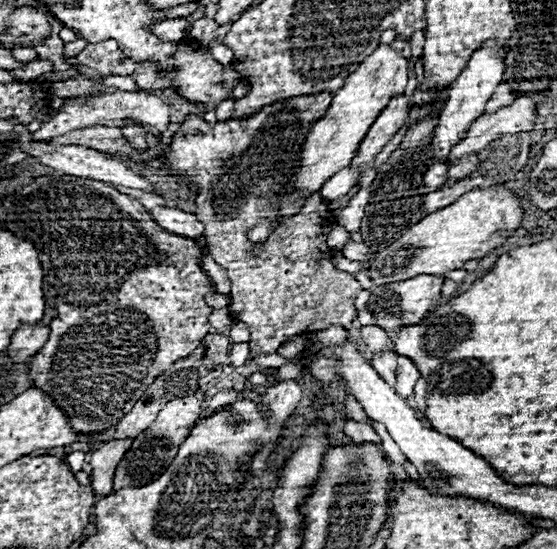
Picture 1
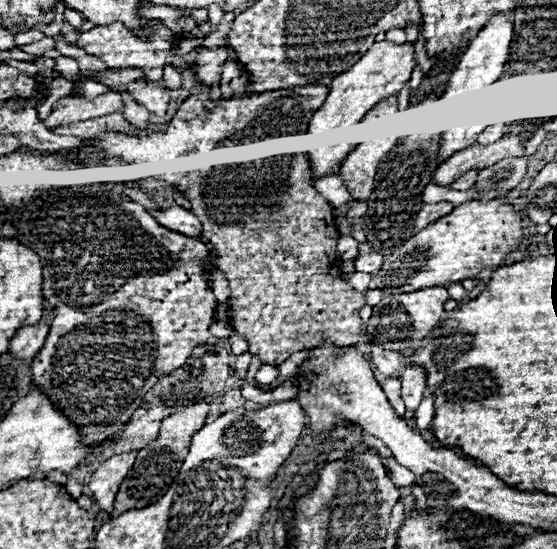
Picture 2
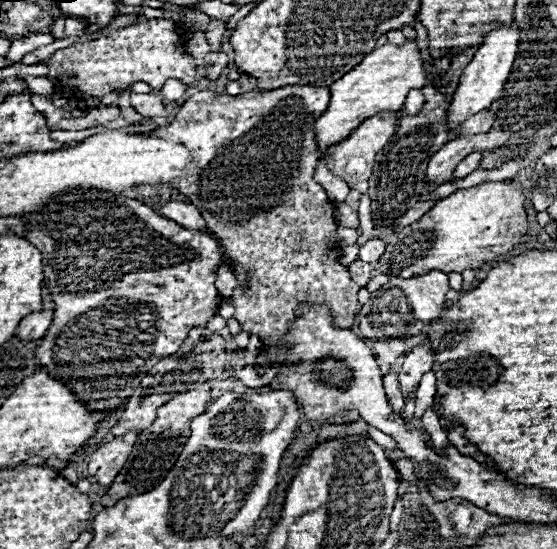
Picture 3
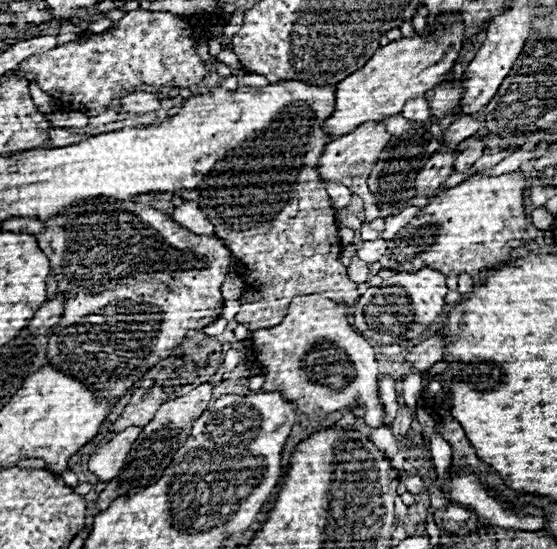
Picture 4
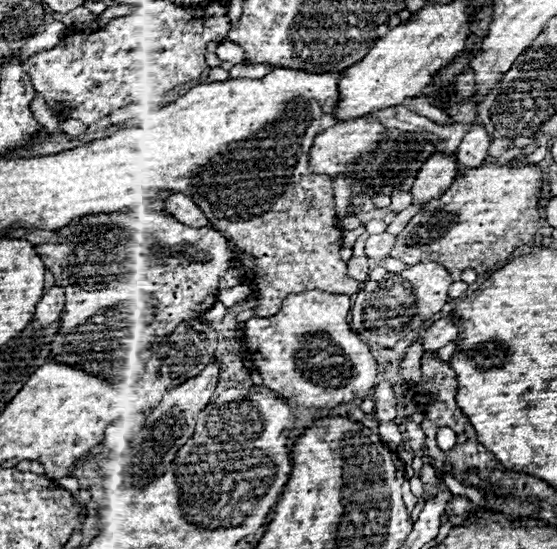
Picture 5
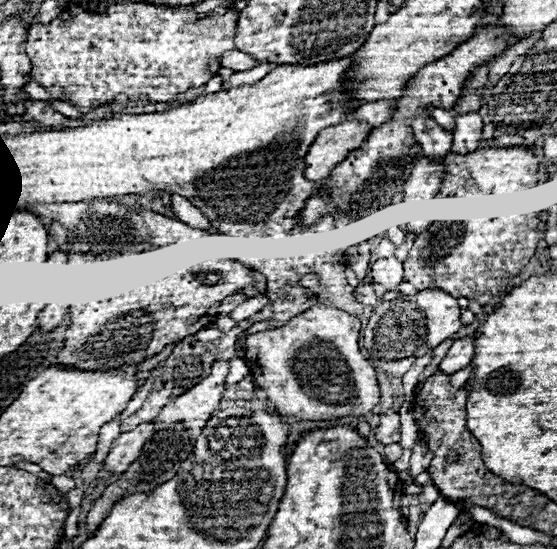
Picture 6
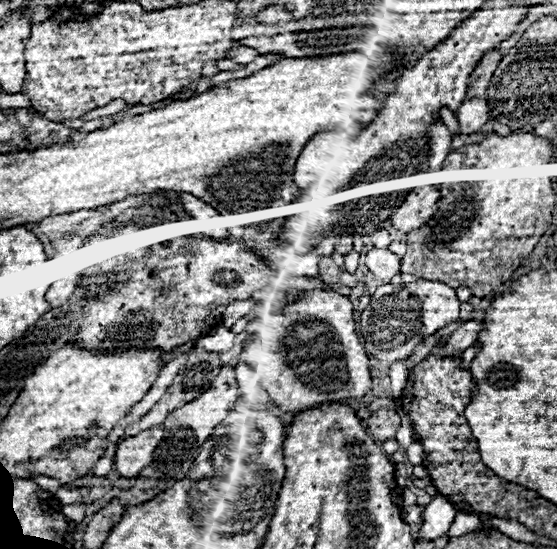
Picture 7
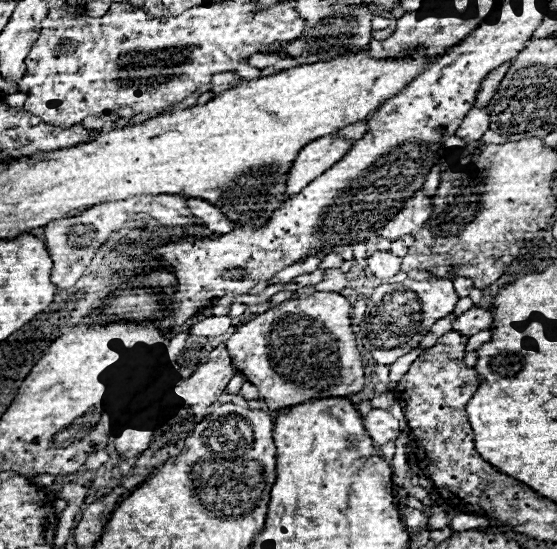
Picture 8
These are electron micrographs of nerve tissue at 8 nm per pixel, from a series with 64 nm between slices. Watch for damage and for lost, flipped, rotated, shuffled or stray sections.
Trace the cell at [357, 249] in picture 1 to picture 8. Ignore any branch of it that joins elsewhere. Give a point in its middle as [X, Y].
[385, 265]

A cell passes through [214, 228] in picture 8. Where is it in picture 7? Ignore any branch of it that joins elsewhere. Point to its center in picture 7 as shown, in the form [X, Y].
[200, 212]

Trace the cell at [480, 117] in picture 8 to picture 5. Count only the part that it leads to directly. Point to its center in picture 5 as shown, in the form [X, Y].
[472, 152]

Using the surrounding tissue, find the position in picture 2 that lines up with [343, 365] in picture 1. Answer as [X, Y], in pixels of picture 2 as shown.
[350, 385]

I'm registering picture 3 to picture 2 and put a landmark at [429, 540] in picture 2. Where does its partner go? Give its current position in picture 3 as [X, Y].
[428, 528]

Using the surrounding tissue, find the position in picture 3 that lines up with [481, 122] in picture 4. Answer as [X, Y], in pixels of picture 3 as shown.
[483, 122]

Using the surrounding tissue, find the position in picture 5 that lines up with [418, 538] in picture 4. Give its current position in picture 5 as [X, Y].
[425, 525]

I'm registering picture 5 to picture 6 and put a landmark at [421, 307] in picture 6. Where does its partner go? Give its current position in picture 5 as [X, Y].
[414, 282]

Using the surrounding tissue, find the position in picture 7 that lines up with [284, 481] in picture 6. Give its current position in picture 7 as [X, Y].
[284, 475]

